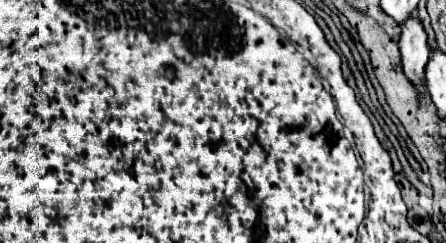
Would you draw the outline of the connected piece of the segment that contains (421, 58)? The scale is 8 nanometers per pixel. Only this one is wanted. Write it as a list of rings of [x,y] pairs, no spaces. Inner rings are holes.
[[[409,18],[401,26],[399,50],[401,50],[401,58],[403,58],[405,76],[409,76],[409,80],[419,90],[423,90],[423,86],[425,86],[423,68],[429,60],[429,44],[427,44],[427,34],[425,34],[419,18]]]

